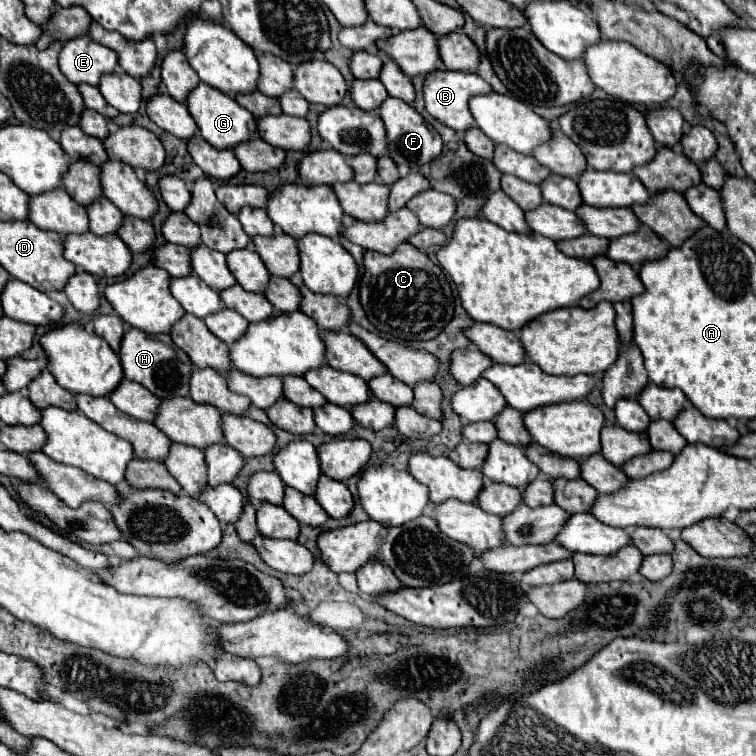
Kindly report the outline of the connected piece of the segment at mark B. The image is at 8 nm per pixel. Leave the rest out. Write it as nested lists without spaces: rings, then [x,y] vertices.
[[[437,69],[429,73],[423,79],[423,101],[425,101],[425,111],[441,121],[443,125],[463,133],[473,125],[473,115],[469,111],[469,97],[471,95],[487,95],[491,93],[491,85],[487,85],[477,73],[469,71],[447,71],[447,69]]]

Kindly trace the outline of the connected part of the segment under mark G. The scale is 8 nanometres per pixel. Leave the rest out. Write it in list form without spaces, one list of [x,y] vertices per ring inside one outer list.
[[[199,83],[199,85],[187,95],[185,105],[187,105],[191,117],[195,119],[201,137],[203,137],[207,143],[211,143],[213,147],[217,147],[217,149],[233,149],[233,145],[257,137],[255,117],[253,117],[247,109],[239,107],[239,103],[237,103],[233,97],[223,95],[221,91],[215,91],[213,87],[207,87],[205,83]]]

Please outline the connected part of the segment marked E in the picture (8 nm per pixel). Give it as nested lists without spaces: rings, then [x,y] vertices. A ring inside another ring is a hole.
[[[81,35],[63,43],[59,67],[73,85],[97,85],[103,73],[111,73],[117,67],[117,55],[109,47],[95,43],[89,35]]]

